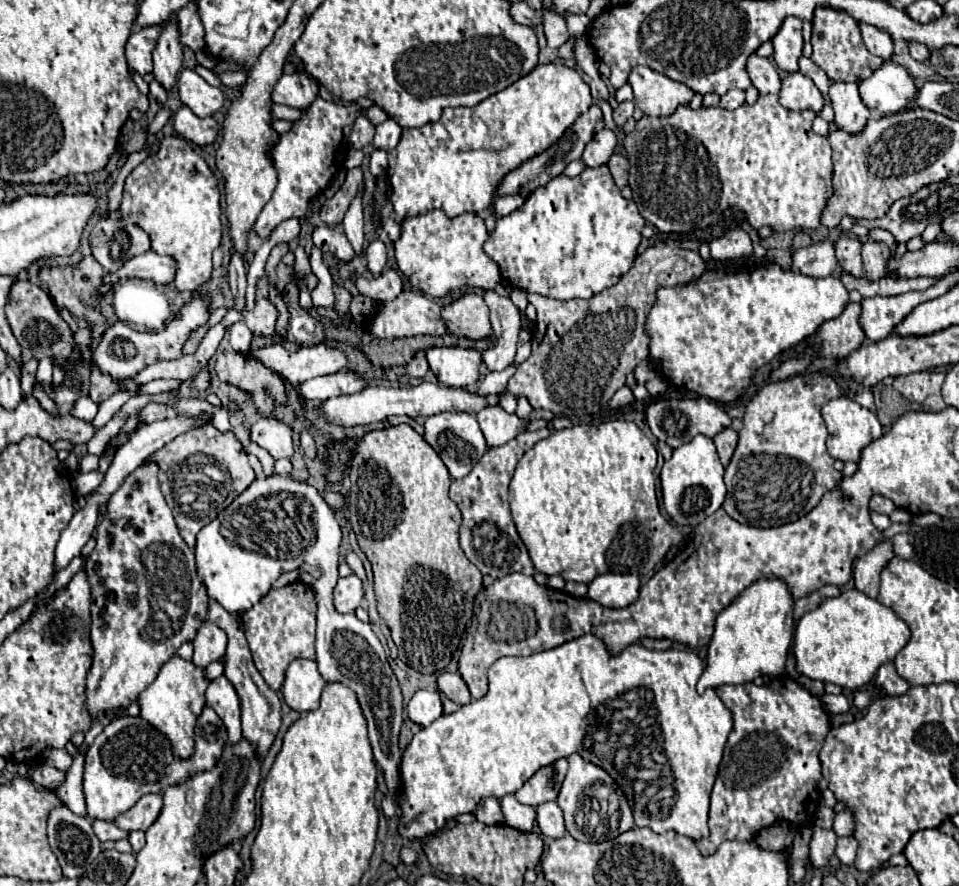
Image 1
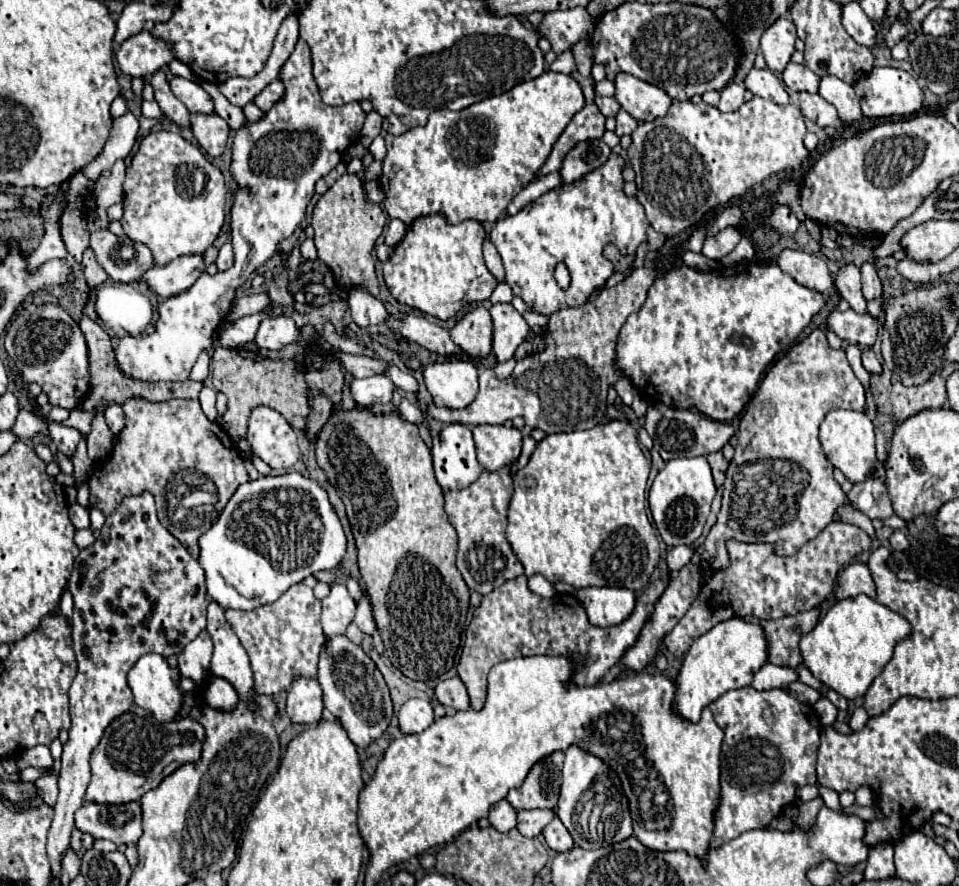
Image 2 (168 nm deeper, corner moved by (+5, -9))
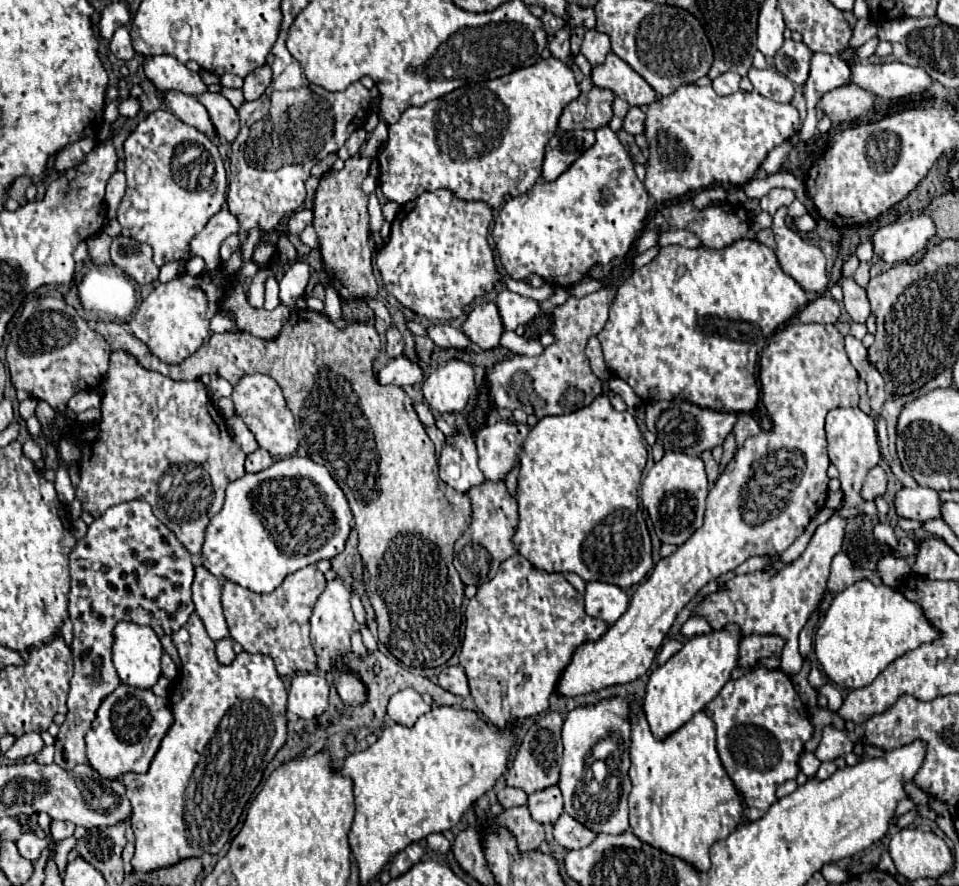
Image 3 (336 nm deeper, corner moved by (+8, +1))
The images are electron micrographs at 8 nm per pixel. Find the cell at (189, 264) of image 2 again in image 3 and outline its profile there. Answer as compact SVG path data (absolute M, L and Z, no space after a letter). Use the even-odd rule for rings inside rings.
M223 207L219 213L215 213L209 219L205 229L193 237L191 249L183 259L191 259L191 257L199 255L205 261L205 273L215 275L217 267L221 263L219 245L223 243L225 237L229 237L231 233L237 233L237 231L241 231L241 223L239 223L237 215L233 215L227 207Z

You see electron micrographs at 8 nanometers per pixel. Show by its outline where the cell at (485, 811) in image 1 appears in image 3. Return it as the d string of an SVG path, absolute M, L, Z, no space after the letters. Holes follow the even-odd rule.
M505 787L503 791L499 791L499 803L505 807L505 809L511 809L511 807L521 807L527 803L527 793L523 789L517 789L517 787Z

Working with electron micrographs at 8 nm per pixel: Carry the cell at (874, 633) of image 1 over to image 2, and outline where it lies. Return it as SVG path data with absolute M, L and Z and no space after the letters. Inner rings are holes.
M868 595L836 601L818 625L800 639L802 665L828 689L834 689L846 699L864 697L872 681L884 671L892 659L894 647L908 637L910 625L904 617L876 603Z

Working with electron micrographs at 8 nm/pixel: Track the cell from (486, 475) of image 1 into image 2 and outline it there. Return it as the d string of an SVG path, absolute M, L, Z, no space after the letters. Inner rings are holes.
M512 463L498 471L482 471L482 475L460 491L444 491L446 513L458 533L458 569L470 589L486 595L492 589L516 579L524 573L522 563L514 555L504 529L506 511L512 495Z

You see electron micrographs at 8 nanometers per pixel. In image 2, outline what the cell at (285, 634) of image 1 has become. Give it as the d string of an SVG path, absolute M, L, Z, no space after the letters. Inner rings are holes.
M304 583L292 585L270 605L252 611L226 609L226 619L250 657L256 693L274 697L280 691L288 691L298 675L316 677L316 661L326 637L320 625L320 601Z

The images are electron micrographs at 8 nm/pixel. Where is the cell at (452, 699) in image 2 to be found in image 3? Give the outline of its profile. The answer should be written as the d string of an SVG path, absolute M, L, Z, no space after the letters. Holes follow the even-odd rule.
M461 665L457 667L443 667L439 673L439 685L445 691L451 691L455 695L467 697L469 695L469 685L467 685L467 675Z

